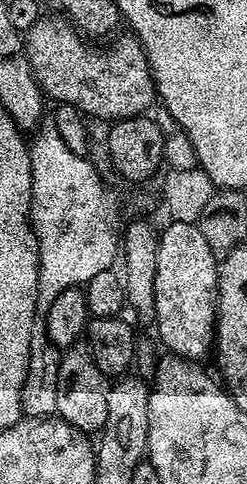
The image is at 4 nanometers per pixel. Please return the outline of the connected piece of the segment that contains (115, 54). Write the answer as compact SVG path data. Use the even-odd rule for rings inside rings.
M40 17L37 25L25 33L27 57L44 96L55 99L56 104L73 105L84 116L96 115L106 121L150 112L151 102L154 104L157 99L155 82L139 40L116 38L111 41L116 43L92 45L66 18L58 18Z

